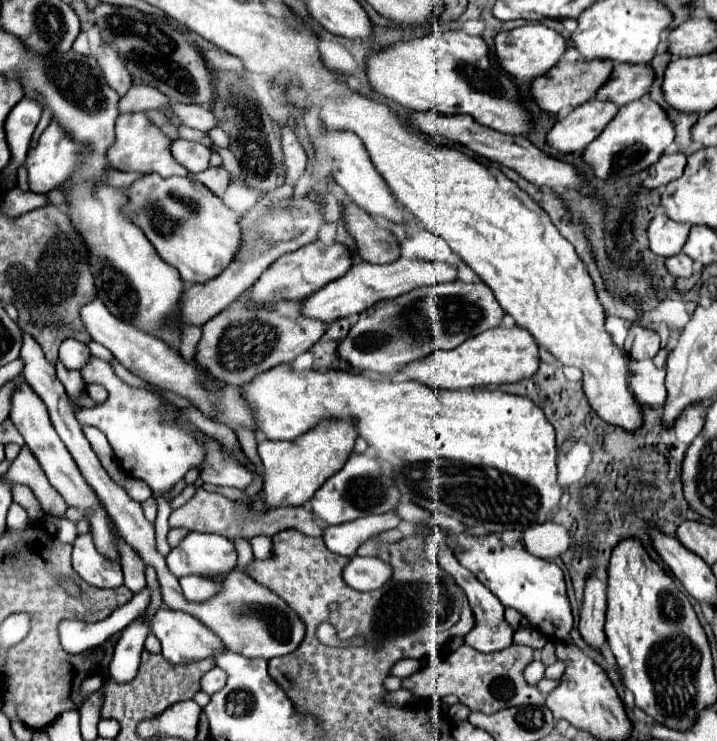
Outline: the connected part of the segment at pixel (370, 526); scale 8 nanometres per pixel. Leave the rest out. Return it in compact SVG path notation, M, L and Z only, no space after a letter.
M383 513L383 515L369 515L351 523L341 523L335 527L325 527L323 539L329 551L337 555L353 557L357 547L363 545L363 541L371 539L373 535L379 535L387 529L393 529L399 525L399 517L395 513Z

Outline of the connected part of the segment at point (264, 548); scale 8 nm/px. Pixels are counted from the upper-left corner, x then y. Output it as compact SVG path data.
M253 537L251 547L255 553L255 559L265 559L271 553L271 537Z

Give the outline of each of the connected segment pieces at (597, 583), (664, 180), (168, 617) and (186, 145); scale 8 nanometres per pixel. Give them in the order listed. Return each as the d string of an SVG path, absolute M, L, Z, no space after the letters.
M589 577L587 587L585 587L585 599L583 599L583 609L581 609L581 619L579 619L579 633L587 645L591 645L595 651L603 653L605 645L605 611L607 611L607 601L605 601L605 581L597 577Z
M685 153L663 155L657 163L653 163L653 175L649 175L649 177L643 181L643 187L655 189L655 187L667 185L669 181L675 181L677 177L683 175L685 161L687 161L687 155L685 155Z
M161 607L155 617L151 619L151 633L161 641L163 651L161 655L173 663L173 665L187 665L193 661L203 661L203 659L215 659L217 653L225 651L223 641L207 627L203 625L197 617L185 613L185 611L173 611L167 607Z
M175 139L175 141L171 141L171 153L191 173L199 173L205 167L209 167L211 151L209 151L209 147L205 147L201 143Z

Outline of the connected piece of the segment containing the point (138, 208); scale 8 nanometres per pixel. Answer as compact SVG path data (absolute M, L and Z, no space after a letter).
M149 173L137 179L131 187L127 187L127 197L129 203L125 207L125 213L131 215L133 223L137 223L143 229L147 239L157 249L159 257L179 271L185 283L205 283L217 277L221 271L227 269L227 265L237 255L237 249L241 247L241 215L229 209L215 193L209 193L209 189L205 189L205 185L201 185L199 181L191 181L189 177L163 179L157 173Z

